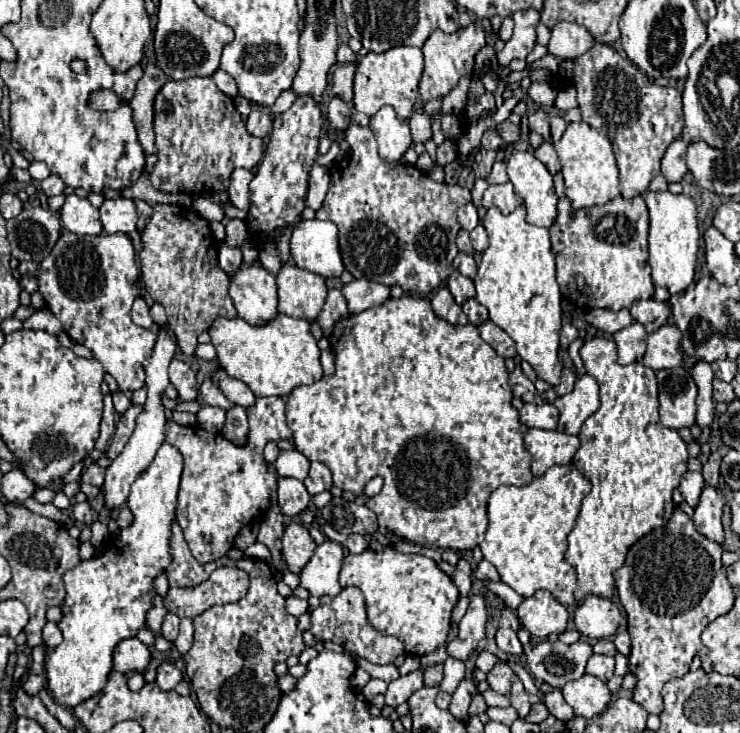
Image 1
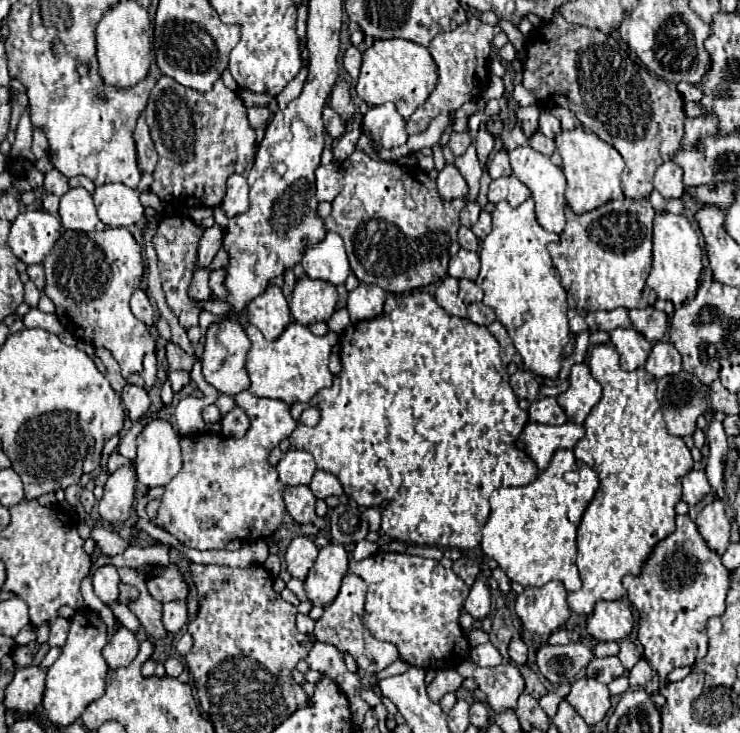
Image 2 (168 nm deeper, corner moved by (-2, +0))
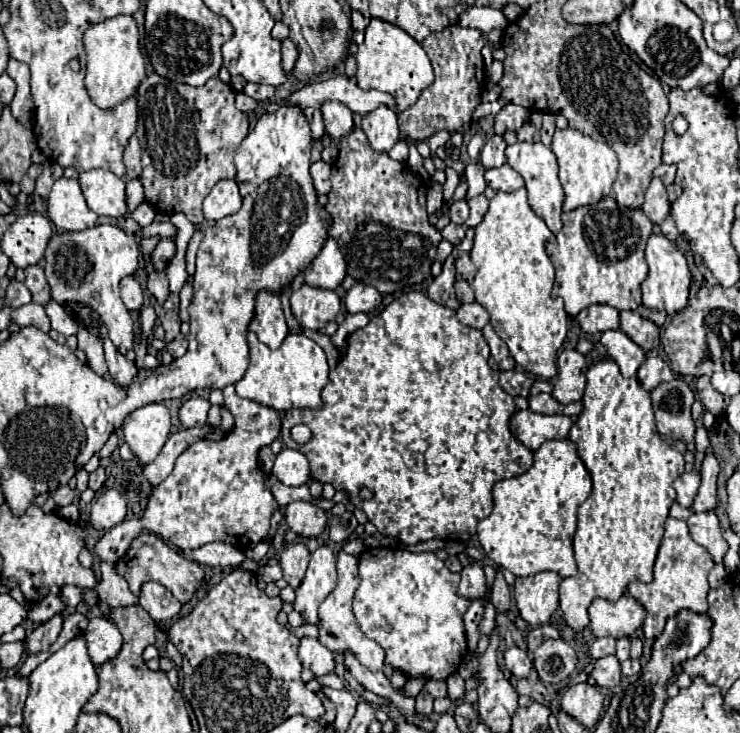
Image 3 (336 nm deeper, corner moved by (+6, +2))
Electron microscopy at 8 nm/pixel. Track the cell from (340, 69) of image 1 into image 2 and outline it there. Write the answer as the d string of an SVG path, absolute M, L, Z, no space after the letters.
M339 82L331 96L329 96L329 106L345 120L345 122L351 122L353 120L353 114L355 114L355 104L351 100L351 92L349 92L349 84L347 82Z

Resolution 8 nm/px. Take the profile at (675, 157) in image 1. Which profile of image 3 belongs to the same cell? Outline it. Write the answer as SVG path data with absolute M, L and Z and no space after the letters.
M653 178L647 192L645 192L645 204L643 204L643 210L645 214L651 218L651 222L659 224L667 214L669 214L669 198L667 198L667 186Z

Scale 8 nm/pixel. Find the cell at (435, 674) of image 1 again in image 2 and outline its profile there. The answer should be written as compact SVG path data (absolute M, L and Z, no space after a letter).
M445 668L445 670L437 670L435 680L427 686L427 694L433 702L439 702L443 698L443 694L447 692L457 692L461 688L463 678L453 670L453 668Z

